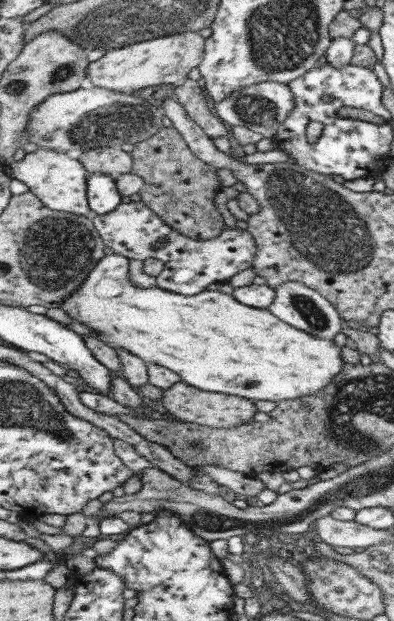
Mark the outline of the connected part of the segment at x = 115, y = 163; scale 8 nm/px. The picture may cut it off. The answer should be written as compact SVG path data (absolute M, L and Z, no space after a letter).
M95 147L82 153L79 160L89 174L109 173L118 178L134 170L131 152L125 152L120 147Z

